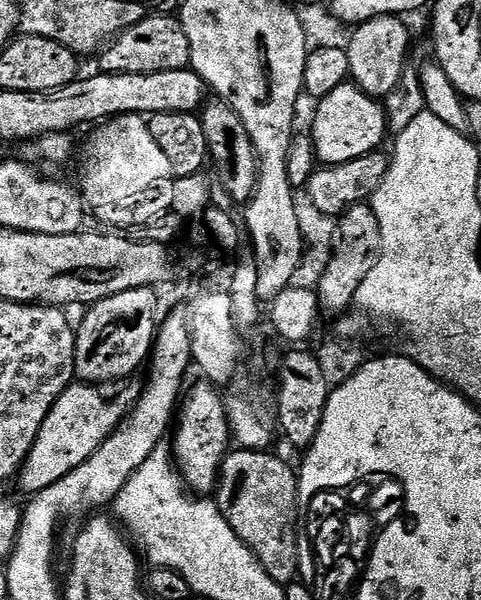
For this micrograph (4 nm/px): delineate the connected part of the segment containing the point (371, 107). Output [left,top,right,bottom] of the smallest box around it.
[310,81,389,165]

